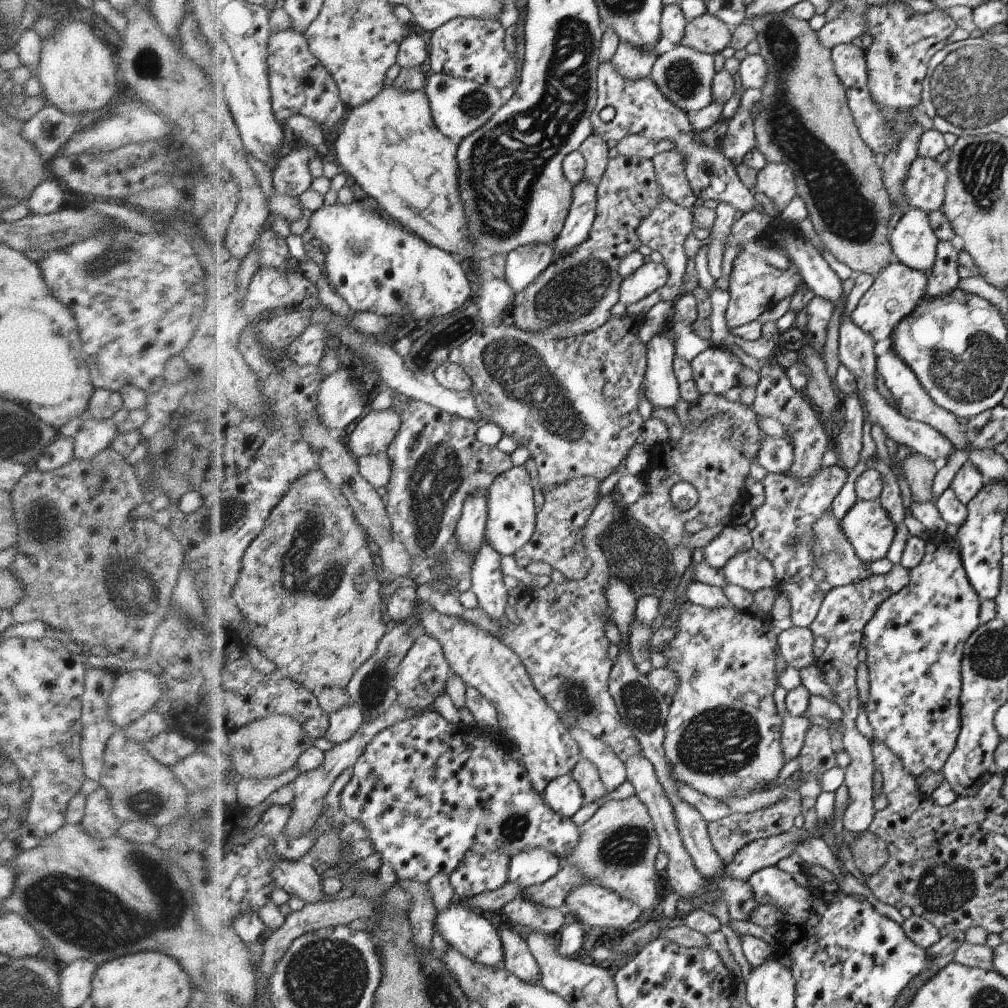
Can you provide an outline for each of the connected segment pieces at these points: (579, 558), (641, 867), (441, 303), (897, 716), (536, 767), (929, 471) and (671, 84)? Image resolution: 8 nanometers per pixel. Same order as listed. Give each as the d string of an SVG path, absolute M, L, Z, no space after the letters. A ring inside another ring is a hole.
M582 476L543 491L544 503L537 508L534 532L528 542L513 554L518 566L526 568L529 562L542 561L562 572L567 579L582 580L588 576L592 560L582 546L582 538L586 522L600 500L600 483L594 476Z
M637 795L624 800L609 800L579 826L582 830L578 846L570 856L560 856L562 866L570 864L591 883L619 893L624 900L639 904L641 909L656 904L656 854L658 831L647 805Z
M355 200L351 204L340 202L316 210L310 218L309 231L322 241L326 255L324 267L329 280L337 292L347 301L354 312L375 312L378 316L392 317L404 321L408 318L422 324L430 322L432 316L446 317L462 308L472 298L472 286L465 272L465 264L460 264L450 251L444 250L410 228L385 216L372 207L366 207L364 200Z
M930 536L925 542L925 555L922 562L910 570L910 580L904 588L901 588L896 594L887 598L878 606L874 616L866 623L863 630L863 639L861 646L866 649L867 658L865 663L869 670L870 679L870 697L866 702L865 710L868 722L874 731L875 740L884 743L902 762L904 772L910 774L912 778L926 776L928 772L940 772L946 766L947 760L955 752L957 738L961 727L961 708L959 696L962 686L961 662L963 650L966 641L971 638L981 623L979 622L979 611L982 609L982 601L979 599L979 593L976 592L967 576L966 568L963 564L963 556L959 548L952 548L952 543L947 540L947 536Z
M435 608L422 610L422 626L426 628L425 634L442 642L454 674L460 675L467 687L478 689L494 706L499 728L516 744L537 791L542 794L559 776L575 770L582 758L579 744L555 709L540 696L521 657L471 621L441 614Z
M912 453L900 464L911 490L911 500L913 502L931 502L932 484L940 464L918 453Z
M677 46L656 59L651 75L658 85L660 92L671 100L672 104L680 107L685 113L696 112L715 101L711 87L714 86L715 56L698 52L687 46Z

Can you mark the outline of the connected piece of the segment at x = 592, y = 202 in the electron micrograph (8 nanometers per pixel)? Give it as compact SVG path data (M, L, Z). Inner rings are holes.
M586 178L575 185L571 210L568 212L563 231L557 236L556 252L553 262L562 260L574 248L584 243L591 234L598 206L598 188Z

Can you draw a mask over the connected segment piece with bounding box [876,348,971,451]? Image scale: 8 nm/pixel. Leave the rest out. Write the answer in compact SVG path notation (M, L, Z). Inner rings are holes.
M891 348L886 354L877 357L876 364L877 372L884 378L886 388L890 390L895 403L898 404L896 410L898 410L902 416L923 422L924 424L928 424L928 426L933 426L952 442L952 446L954 446L956 451L970 448L971 441L968 440L966 427L959 423L954 413L939 407L932 400L928 392L922 388L918 378L916 378L915 372L912 372L912 369L908 368L907 361L904 361L899 353L894 352L894 349Z

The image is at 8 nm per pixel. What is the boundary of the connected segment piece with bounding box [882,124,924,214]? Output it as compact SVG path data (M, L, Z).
M914 124L912 128L908 128L904 140L900 144L896 144L896 148L892 148L892 152L885 154L884 162L882 162L884 186L888 192L891 192L894 207L901 209L903 214L913 208L906 202L906 196L904 196L904 178L908 176L910 164L918 156L918 142L920 142L923 131L920 124Z

